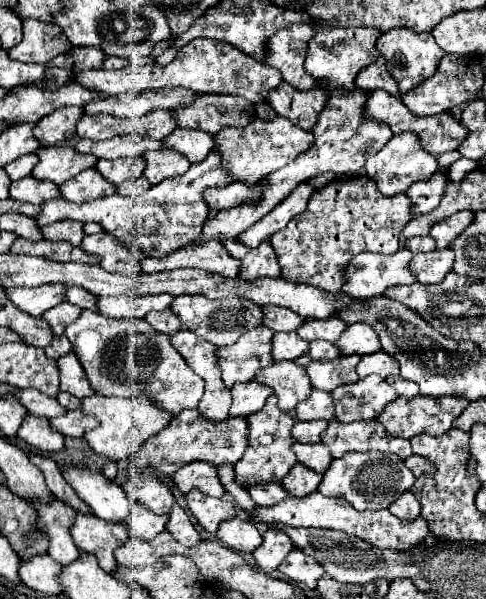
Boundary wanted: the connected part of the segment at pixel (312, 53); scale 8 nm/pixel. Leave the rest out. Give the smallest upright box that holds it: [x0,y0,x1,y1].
[305,27,379,97]

